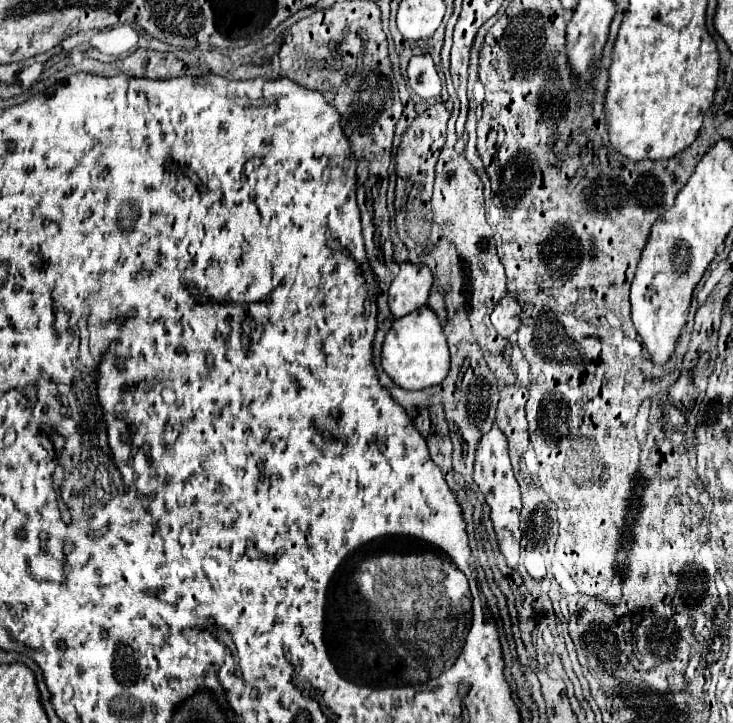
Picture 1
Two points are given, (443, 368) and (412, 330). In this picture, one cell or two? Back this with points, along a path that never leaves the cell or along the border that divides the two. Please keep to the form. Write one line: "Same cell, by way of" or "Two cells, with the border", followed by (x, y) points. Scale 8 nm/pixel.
Same cell, by way of (427, 349)

